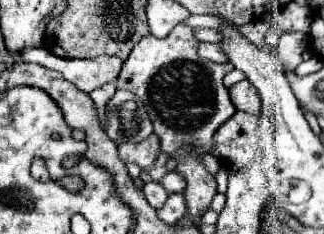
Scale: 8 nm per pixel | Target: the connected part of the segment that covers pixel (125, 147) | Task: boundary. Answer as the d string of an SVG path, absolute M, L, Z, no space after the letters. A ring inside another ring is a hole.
M150 134L144 142L126 142L118 144L118 154L122 162L134 162L142 170L150 170L160 154L160 142L156 134Z

